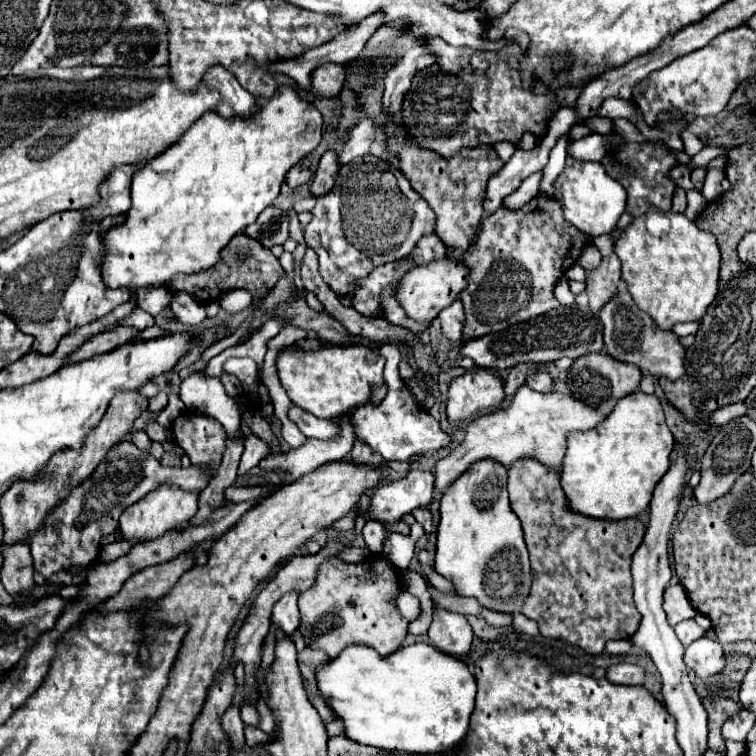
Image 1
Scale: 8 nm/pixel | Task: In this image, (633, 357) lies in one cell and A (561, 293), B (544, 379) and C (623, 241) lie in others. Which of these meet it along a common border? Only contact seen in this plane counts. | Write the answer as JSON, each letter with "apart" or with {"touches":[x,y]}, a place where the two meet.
{"A":"apart","B":"apart","C":{"touches":[642,309]}}

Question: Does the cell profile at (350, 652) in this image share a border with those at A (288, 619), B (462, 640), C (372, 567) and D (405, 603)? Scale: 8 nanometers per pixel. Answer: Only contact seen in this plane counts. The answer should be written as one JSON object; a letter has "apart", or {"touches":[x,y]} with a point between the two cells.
{"A":"apart","B":{"touches":[443,651]},"C":{"touches":[370,647]},"D":"apart"}

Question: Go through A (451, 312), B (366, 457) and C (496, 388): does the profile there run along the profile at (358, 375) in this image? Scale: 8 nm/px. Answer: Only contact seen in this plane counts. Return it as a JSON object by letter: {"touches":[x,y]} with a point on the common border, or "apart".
{"A":"apart","B":"apart","C":"apart"}

